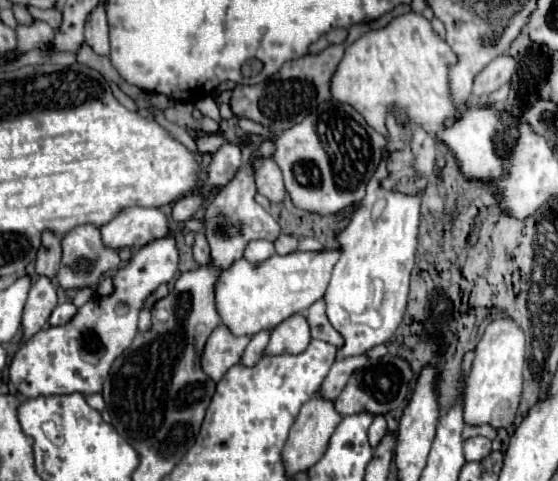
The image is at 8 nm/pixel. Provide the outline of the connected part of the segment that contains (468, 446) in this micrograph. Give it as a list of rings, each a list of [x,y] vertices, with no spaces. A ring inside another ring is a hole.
[[[485,436],[469,438],[469,440],[463,444],[463,452],[465,452],[465,460],[467,460],[467,462],[483,460],[483,458],[489,456],[489,452],[491,452],[491,440],[485,438]]]

